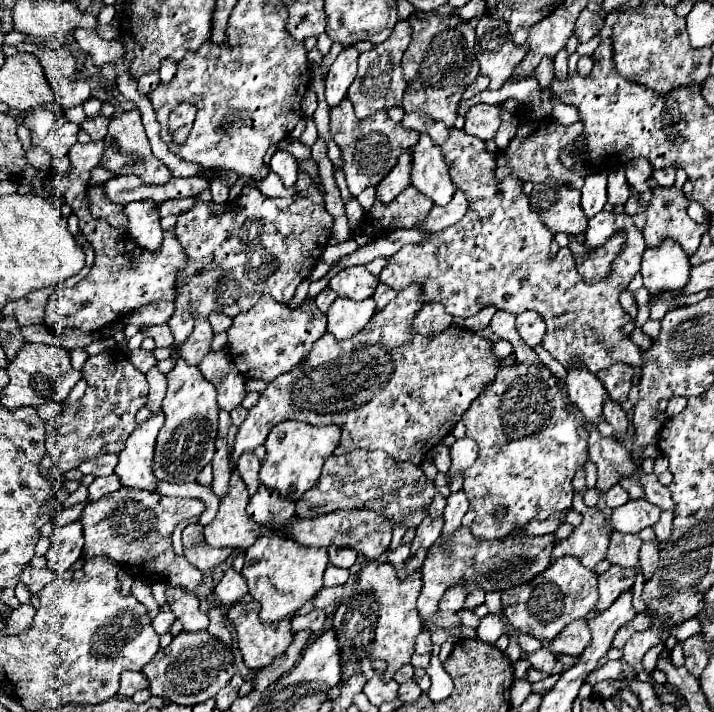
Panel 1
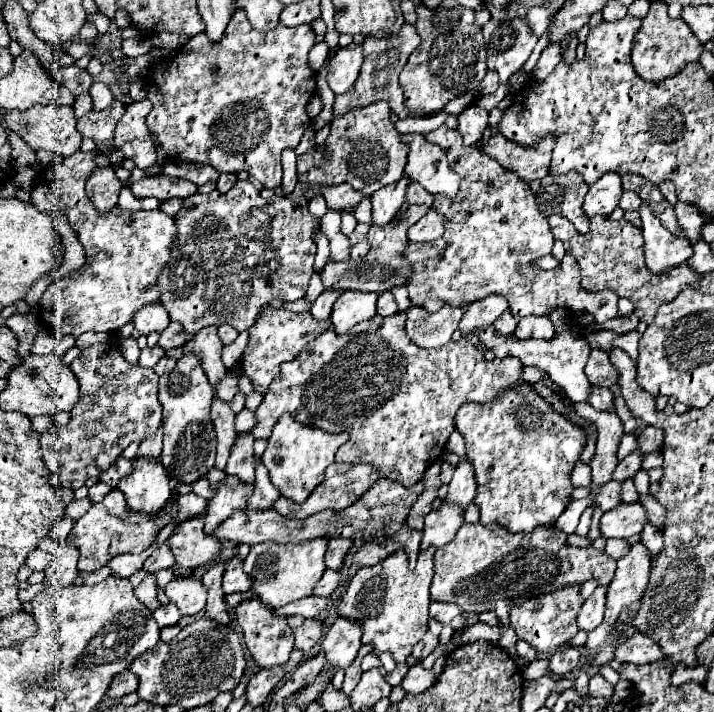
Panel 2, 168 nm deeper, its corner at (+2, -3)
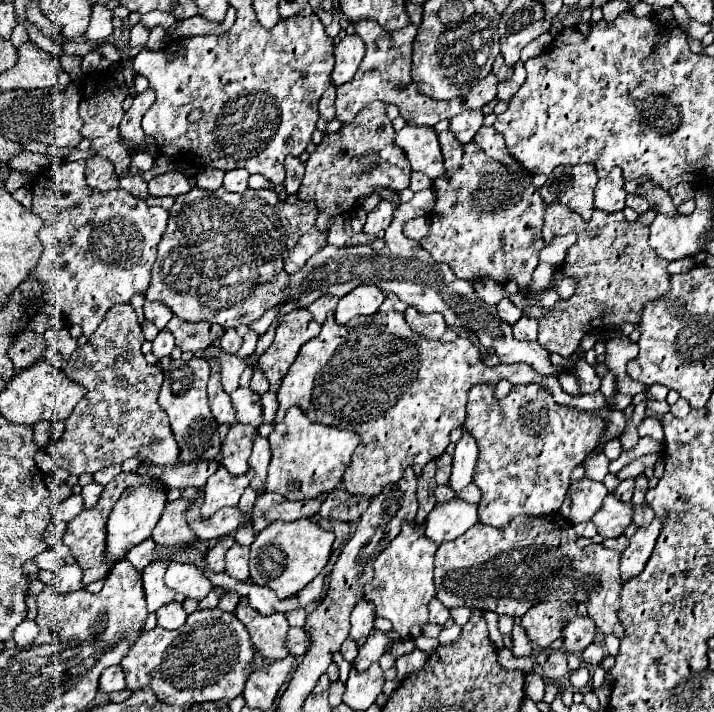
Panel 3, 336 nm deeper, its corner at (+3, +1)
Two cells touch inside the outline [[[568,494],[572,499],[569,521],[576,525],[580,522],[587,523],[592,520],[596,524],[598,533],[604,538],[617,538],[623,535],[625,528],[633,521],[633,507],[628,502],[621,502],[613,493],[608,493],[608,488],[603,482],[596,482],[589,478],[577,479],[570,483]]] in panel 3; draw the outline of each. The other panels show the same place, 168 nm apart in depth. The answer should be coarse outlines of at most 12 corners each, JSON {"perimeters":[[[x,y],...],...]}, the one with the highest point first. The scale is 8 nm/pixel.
{"perimeters":[[[589,478],[570,483],[569,521],[587,523],[603,505],[608,488]],[[608,493],[592,521],[604,539],[623,535],[632,504]]]}

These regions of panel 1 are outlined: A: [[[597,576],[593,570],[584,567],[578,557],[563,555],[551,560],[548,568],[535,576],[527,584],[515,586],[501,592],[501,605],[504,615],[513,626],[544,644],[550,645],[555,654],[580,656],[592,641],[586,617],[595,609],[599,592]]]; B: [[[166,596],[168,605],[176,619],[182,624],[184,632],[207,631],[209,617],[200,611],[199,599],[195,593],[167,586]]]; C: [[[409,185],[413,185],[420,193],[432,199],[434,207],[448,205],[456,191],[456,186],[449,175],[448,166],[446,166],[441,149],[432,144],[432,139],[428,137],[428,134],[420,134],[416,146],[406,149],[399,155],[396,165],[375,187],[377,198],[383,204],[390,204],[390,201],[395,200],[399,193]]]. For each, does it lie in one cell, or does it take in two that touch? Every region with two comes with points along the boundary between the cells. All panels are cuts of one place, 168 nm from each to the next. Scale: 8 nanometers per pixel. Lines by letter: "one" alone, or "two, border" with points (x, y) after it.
A: two, border (582, 618), (573, 620), (548, 643)
B: one
C: two, border (410, 149), (411, 167), (411, 184)

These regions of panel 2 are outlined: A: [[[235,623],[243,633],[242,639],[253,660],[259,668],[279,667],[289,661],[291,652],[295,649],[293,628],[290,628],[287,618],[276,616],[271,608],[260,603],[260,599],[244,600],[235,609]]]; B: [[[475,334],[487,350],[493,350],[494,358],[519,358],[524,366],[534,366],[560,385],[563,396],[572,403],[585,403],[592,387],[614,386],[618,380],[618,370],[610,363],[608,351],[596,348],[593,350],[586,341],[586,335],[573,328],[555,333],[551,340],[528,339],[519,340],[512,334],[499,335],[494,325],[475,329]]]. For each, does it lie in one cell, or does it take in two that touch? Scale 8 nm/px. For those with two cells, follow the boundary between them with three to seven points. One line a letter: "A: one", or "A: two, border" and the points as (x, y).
A: one
B: two, border (592, 349), (584, 366), (585, 376), (592, 386)

